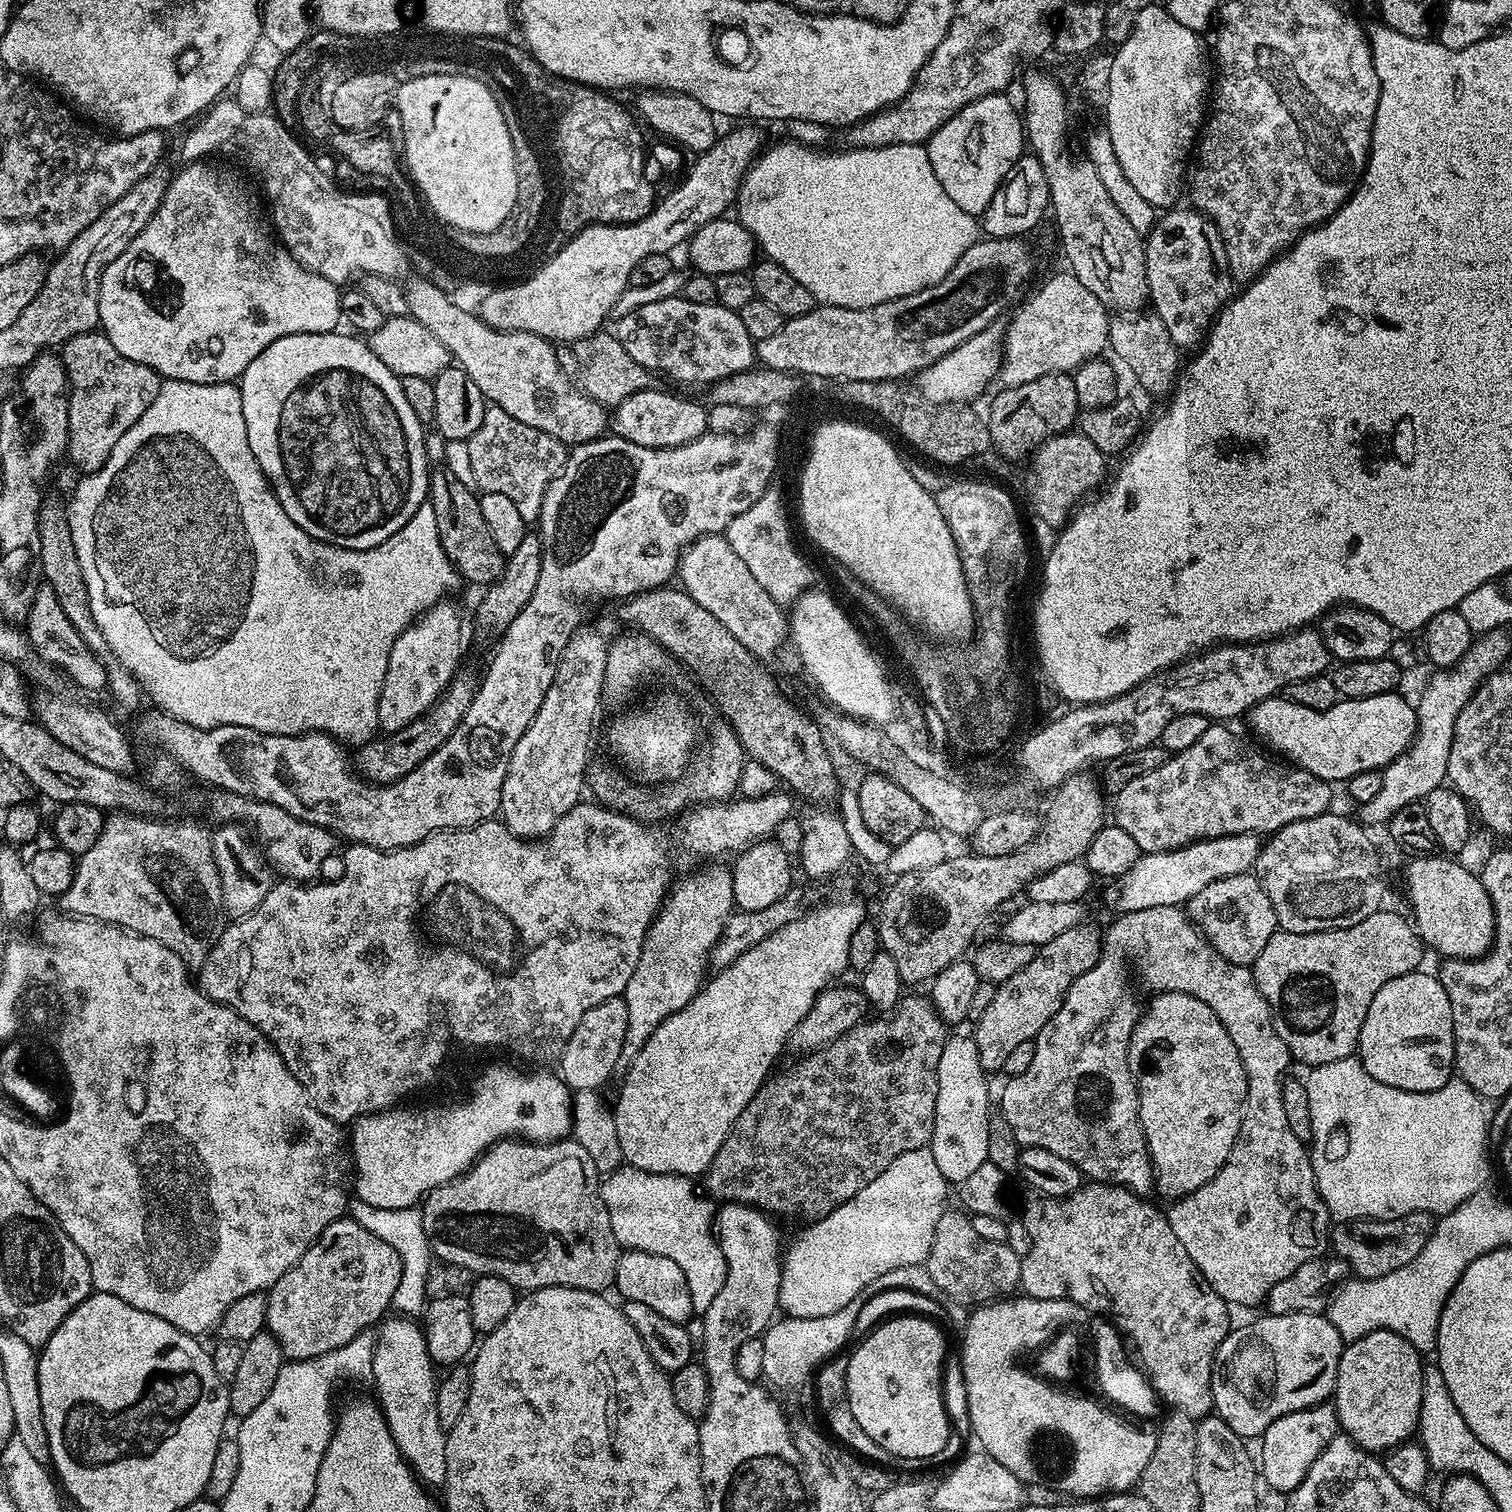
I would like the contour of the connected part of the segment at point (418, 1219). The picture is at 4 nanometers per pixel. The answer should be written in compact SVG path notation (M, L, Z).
M356 1202L351 1205L350 1216L362 1226L366 1226L366 1230L370 1230L370 1234L378 1234L378 1238L382 1238L387 1244L394 1246L394 1250L400 1255L402 1278L398 1282L398 1290L394 1290L392 1308L400 1311L397 1312L400 1314L419 1313L426 1304L427 1270L434 1261L432 1247L428 1244L424 1229L423 1211L416 1206L404 1211L380 1211L375 1206Z

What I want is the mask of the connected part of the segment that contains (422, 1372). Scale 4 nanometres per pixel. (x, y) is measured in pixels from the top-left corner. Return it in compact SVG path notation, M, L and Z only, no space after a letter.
M412 1318L385 1319L379 1325L372 1346L371 1381L374 1382L380 1410L401 1456L417 1477L428 1486L443 1485L446 1472L446 1430L438 1419L438 1378L435 1365L426 1350L424 1330Z

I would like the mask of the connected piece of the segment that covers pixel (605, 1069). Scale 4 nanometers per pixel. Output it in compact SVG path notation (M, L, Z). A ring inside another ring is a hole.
M619 996L606 1002L598 1002L598 1006L582 1014L582 1022L574 1026L574 1034L570 1034L564 1053L558 1061L559 1075L573 1093L603 1089L603 1084L611 1078L612 1071L620 1064L622 1038L626 1038L627 1021L626 1002Z

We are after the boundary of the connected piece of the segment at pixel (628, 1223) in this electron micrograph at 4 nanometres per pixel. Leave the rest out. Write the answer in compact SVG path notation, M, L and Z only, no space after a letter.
M621 1166L603 1181L600 1197L610 1214L610 1226L621 1249L674 1258L682 1266L682 1274L686 1274L693 1313L703 1314L710 1302L714 1302L718 1290L722 1290L728 1267L714 1231L717 1205L707 1195L699 1196L692 1184L695 1183L691 1176L654 1174Z

